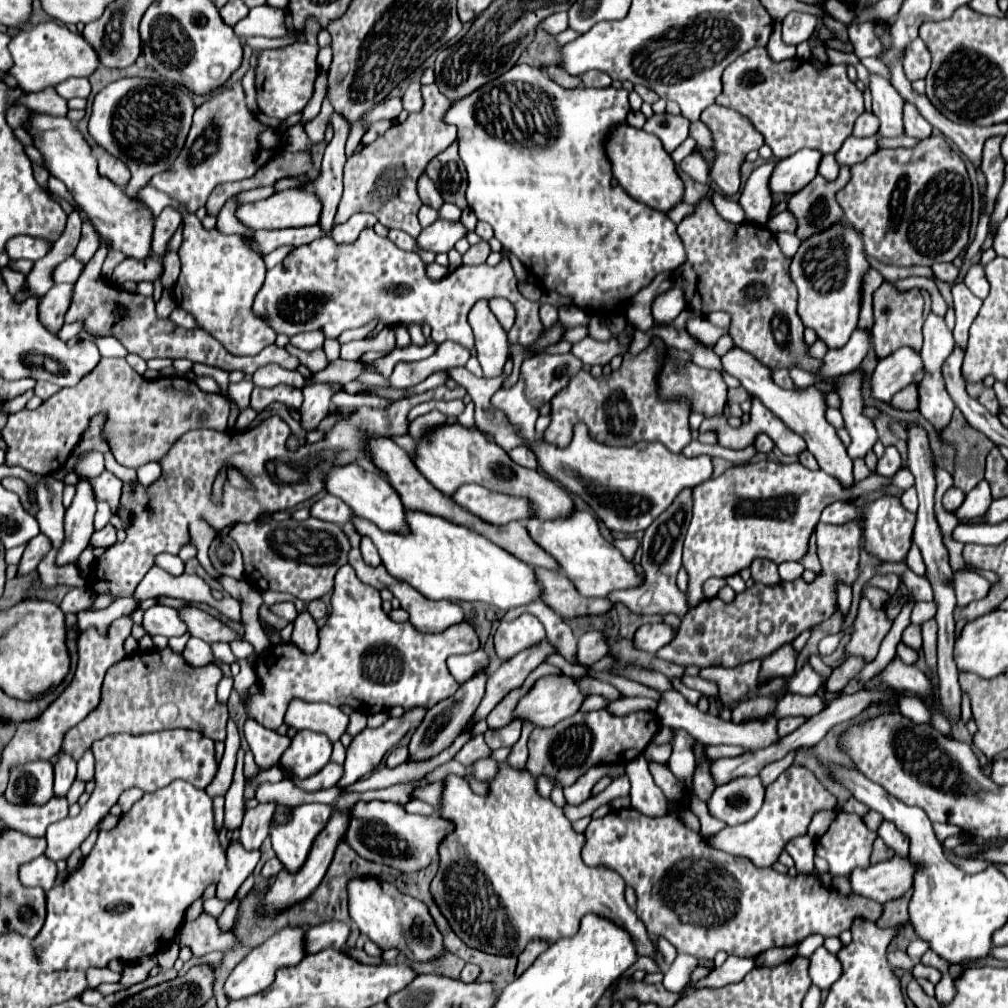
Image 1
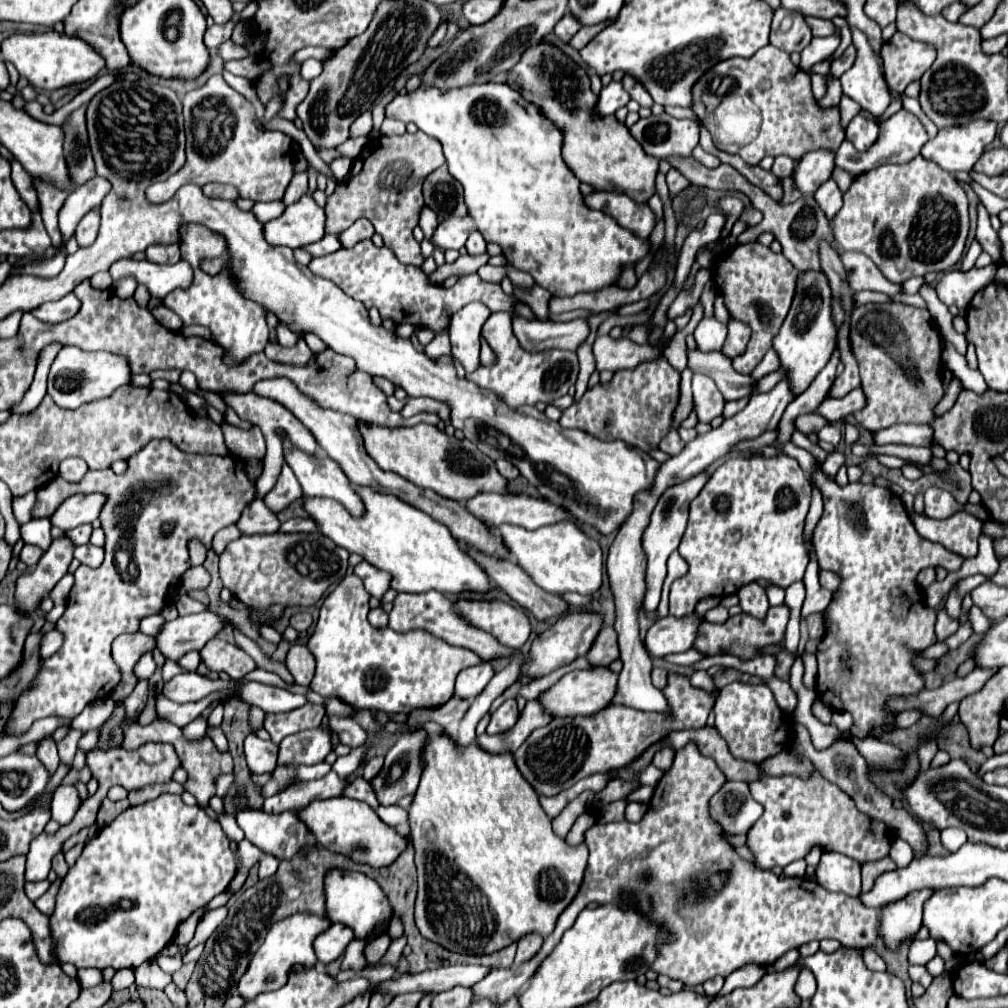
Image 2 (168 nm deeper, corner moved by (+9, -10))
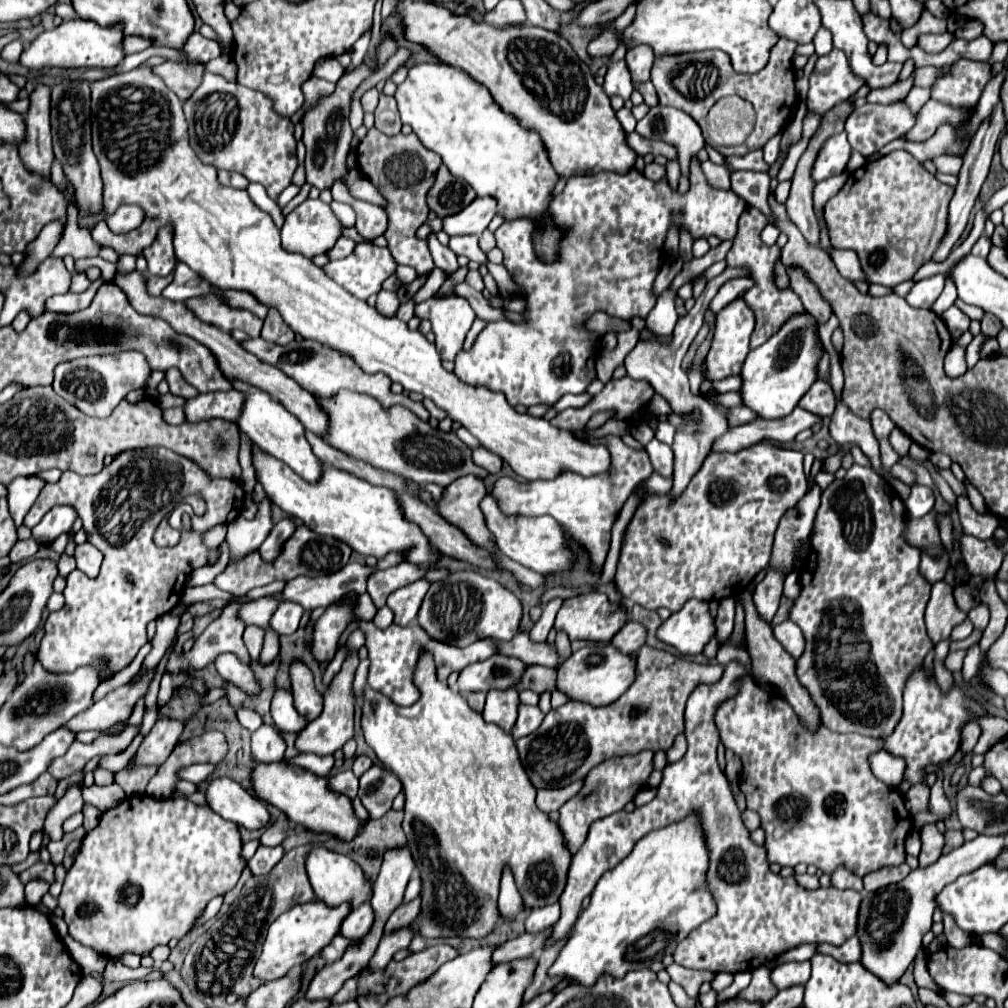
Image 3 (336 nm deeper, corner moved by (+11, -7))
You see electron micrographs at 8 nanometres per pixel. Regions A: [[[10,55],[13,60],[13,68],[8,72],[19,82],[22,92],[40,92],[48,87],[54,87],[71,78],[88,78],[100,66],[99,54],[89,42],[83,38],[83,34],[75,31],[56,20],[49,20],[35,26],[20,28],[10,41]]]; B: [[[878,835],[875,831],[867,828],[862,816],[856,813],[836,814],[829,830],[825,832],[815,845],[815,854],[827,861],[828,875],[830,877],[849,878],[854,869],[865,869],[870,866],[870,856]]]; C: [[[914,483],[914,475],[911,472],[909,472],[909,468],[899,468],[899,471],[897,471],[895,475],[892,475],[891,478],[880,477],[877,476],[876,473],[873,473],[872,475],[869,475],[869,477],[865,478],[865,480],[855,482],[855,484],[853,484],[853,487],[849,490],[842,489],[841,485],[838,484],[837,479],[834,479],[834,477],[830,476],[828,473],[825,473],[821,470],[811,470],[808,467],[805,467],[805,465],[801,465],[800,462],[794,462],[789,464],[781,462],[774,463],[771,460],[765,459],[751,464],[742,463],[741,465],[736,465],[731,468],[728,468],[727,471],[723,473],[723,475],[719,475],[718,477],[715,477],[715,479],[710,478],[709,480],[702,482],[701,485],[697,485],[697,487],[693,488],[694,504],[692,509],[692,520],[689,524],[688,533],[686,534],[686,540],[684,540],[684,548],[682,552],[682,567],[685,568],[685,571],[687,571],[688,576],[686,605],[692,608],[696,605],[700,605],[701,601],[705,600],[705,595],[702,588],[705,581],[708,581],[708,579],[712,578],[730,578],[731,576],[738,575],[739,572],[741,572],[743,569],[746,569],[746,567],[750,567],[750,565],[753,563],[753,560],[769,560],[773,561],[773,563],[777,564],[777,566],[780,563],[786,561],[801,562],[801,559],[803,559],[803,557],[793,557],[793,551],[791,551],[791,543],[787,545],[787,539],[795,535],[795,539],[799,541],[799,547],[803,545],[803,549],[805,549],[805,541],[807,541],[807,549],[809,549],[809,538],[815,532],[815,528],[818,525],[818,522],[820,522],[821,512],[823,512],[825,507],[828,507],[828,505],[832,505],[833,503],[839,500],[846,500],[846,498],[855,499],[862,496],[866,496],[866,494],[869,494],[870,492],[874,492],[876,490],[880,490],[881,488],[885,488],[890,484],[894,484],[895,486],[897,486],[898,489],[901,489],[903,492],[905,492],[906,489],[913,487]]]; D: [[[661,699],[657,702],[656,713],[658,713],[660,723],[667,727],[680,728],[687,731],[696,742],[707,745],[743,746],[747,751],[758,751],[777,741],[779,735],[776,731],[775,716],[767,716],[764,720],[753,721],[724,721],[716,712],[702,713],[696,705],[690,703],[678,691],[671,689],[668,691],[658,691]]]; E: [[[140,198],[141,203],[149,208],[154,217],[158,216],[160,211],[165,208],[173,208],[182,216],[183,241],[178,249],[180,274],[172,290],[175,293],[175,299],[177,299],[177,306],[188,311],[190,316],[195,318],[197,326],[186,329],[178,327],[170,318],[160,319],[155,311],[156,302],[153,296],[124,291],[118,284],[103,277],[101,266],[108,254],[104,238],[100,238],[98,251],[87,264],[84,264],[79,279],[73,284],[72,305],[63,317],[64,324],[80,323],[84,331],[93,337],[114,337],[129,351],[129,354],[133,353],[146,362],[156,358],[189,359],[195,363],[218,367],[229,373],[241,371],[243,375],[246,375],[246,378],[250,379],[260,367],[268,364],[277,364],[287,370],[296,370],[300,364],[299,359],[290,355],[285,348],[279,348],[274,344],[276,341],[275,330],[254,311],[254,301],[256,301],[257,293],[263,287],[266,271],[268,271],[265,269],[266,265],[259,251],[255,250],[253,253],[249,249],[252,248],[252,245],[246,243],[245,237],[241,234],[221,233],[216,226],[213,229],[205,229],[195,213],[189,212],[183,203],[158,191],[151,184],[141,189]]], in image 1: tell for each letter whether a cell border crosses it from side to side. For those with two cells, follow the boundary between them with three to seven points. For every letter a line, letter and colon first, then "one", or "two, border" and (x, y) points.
A: one
B: one
C: one
D: one
E: two, border (197, 326), (208, 331), (234, 355), (253, 355), (268, 344), (274, 344)

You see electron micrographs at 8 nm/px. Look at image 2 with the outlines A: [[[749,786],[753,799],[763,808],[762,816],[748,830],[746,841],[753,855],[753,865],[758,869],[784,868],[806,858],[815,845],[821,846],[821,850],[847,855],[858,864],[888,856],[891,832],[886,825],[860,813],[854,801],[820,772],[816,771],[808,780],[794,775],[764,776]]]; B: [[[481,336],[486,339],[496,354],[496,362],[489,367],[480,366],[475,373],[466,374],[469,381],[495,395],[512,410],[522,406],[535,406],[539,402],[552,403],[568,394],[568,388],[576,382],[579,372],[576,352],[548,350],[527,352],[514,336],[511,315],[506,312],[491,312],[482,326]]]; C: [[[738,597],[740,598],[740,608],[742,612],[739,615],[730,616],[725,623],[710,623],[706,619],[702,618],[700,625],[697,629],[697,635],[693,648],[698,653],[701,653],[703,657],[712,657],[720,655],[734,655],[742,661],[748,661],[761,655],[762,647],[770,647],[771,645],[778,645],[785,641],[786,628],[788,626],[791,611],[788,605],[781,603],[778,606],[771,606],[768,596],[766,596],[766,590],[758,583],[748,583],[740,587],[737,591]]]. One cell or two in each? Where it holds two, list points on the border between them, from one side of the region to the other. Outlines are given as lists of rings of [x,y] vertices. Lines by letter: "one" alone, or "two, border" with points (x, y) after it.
A: one
B: one
C: two, border (770, 605), (762, 618), (755, 617), (744, 611), (742, 612)

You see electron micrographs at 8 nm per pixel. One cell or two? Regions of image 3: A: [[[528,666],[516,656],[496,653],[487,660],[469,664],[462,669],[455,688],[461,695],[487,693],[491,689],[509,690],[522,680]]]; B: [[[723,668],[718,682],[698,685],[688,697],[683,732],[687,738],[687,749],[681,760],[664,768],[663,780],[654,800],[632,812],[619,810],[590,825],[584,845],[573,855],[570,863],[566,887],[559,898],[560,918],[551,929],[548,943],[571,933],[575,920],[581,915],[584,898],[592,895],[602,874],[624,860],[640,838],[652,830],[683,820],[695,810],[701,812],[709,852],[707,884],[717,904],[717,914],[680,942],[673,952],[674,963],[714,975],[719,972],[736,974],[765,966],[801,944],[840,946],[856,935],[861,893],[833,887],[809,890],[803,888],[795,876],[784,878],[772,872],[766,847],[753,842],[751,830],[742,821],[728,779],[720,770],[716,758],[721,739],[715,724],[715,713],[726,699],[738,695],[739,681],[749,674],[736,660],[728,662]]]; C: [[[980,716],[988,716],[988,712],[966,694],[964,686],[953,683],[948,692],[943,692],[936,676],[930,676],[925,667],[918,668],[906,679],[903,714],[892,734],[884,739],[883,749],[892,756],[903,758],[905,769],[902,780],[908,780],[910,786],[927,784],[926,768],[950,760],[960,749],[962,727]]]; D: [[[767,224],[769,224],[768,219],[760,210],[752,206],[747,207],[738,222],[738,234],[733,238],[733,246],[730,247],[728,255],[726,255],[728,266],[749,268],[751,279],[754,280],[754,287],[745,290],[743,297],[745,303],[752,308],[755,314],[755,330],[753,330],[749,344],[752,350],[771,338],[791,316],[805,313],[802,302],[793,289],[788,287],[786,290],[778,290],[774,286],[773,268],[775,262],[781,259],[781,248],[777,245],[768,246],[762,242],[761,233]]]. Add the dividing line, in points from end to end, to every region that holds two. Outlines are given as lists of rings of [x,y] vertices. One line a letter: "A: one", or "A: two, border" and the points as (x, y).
A: one
B: one
C: one
D: one

